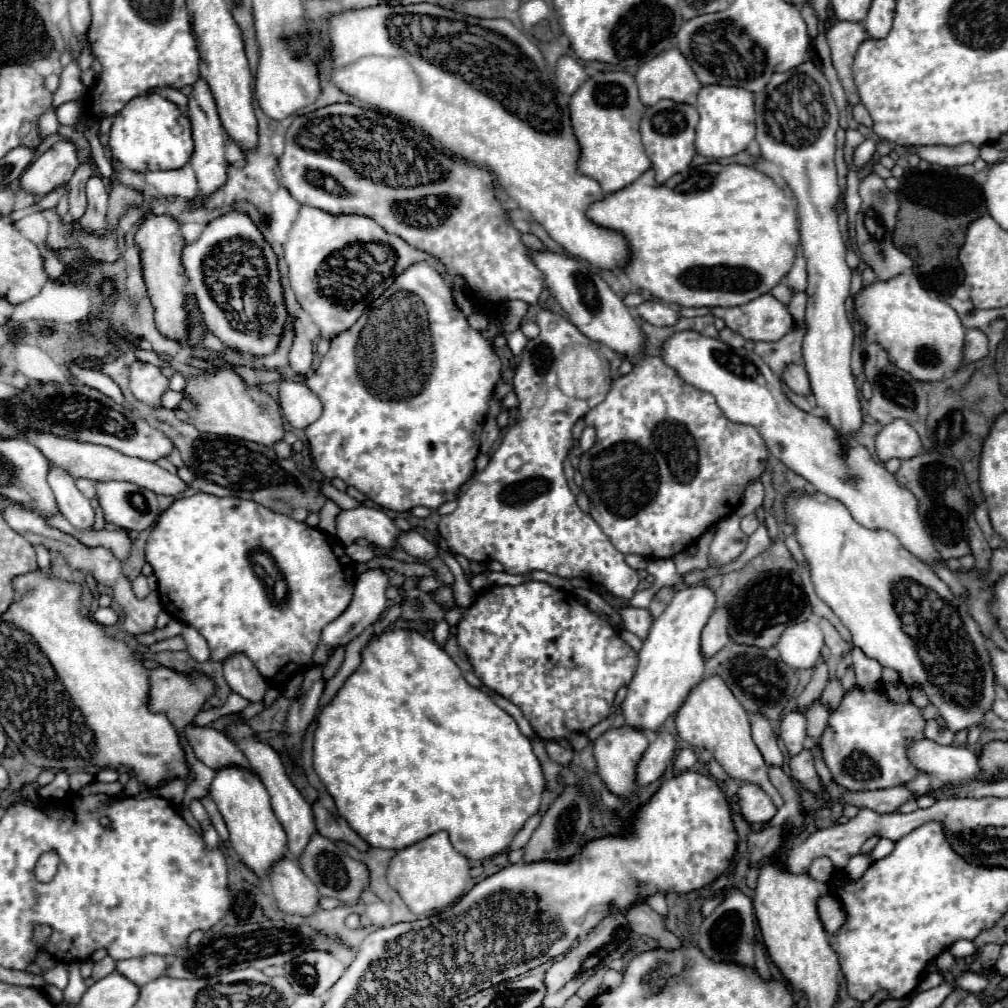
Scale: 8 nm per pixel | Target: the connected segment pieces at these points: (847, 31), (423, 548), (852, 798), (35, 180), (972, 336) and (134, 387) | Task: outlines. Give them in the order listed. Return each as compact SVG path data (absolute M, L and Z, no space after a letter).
M835 22L829 32L827 32L827 42L831 48L831 60L837 70L837 76L845 88L847 100L851 106L859 104L859 94L853 84L853 74L851 74L851 64L857 48L861 42L869 38L867 30L859 22Z
M417 530L399 532L397 546L401 546L407 554L411 554L419 560L431 560L433 556L437 556L437 548L425 536L421 536Z
M895 786L895 788L885 788L885 790L873 790L873 792L845 792L841 796L843 806L845 804L855 804L861 808L871 808L875 812L895 812L901 804L909 800L917 800L919 796L913 794L905 786Z
M61 140L43 152L21 176L19 186L29 194L45 196L51 190L67 184L79 166L77 150L71 142Z
M969 328L965 336L965 364L981 360L983 356L987 356L987 352L989 352L989 340L985 332L977 328Z
M137 360L131 366L129 388L137 400L157 408L161 406L161 394L167 390L167 378L161 374L157 366Z

